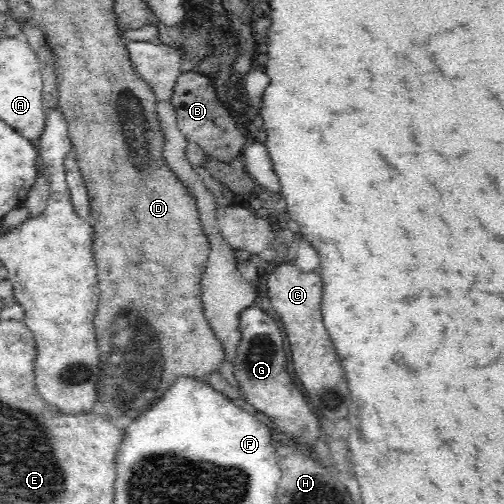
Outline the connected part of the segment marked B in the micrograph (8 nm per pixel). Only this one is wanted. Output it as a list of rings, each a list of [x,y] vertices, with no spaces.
[[[186,71],[182,73],[173,88],[171,103],[174,105],[179,129],[186,138],[196,142],[207,155],[229,163],[242,154],[246,136],[236,128],[236,122],[230,112],[220,102],[219,95],[211,77],[203,73]]]

